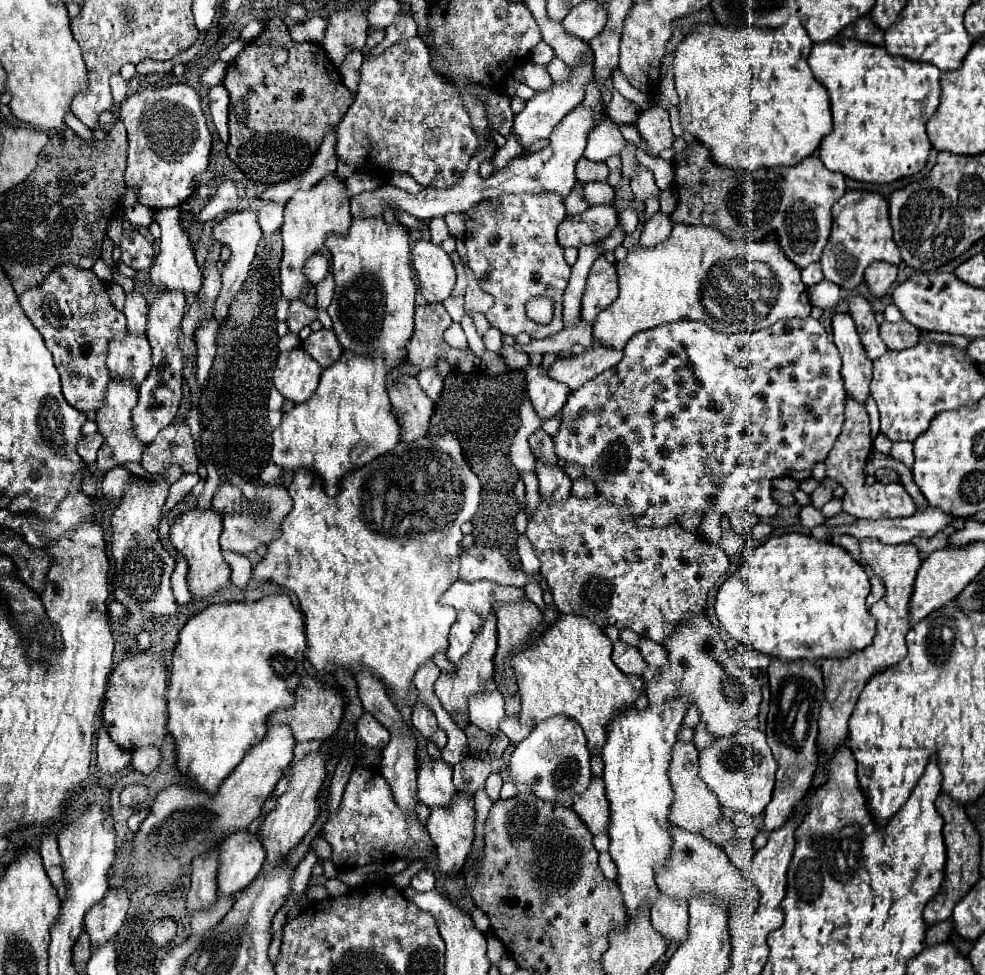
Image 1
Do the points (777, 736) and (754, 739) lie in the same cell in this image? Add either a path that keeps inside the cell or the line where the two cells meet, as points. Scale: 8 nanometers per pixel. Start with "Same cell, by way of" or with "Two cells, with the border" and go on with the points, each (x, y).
Two cells, with the border (763, 815), (766, 806), (768, 806), (772, 799), (777, 771), (777, 762), (774, 760), (765, 731)

